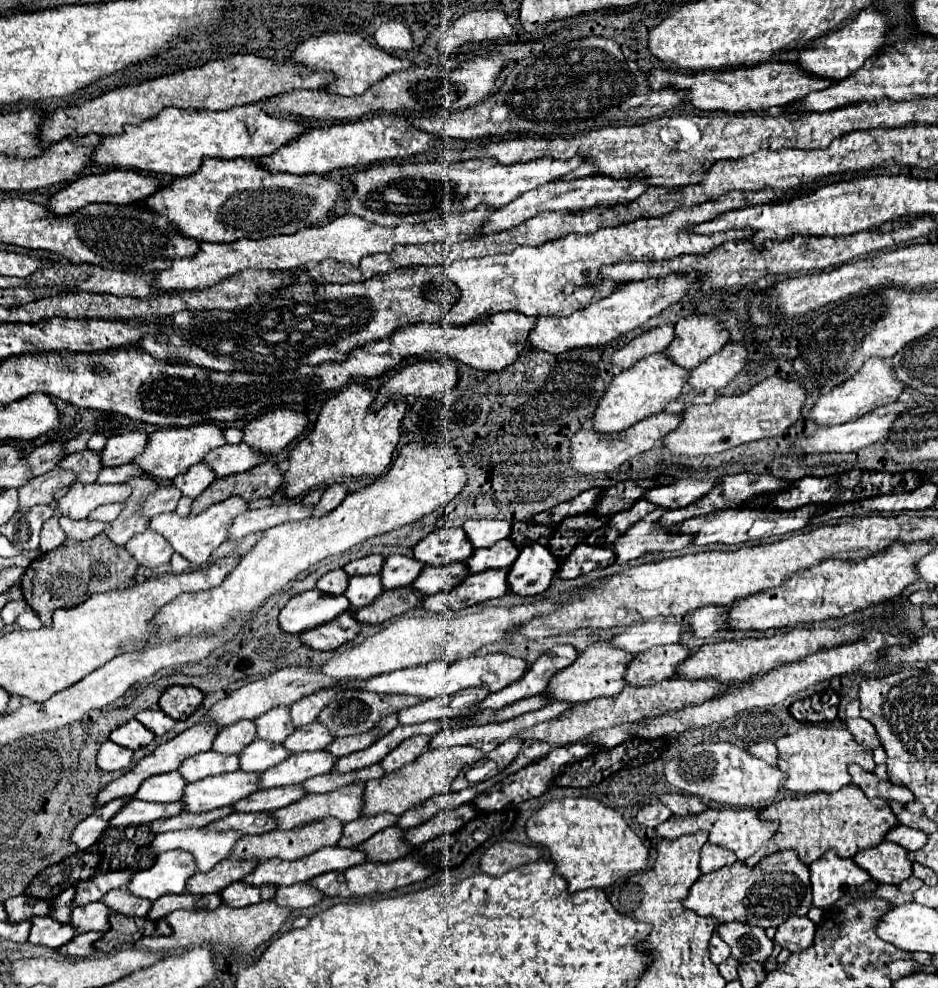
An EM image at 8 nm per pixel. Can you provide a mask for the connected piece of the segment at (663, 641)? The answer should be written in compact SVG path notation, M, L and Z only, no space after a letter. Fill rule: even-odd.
M647 621L647 623L637 623L637 625L627 627L621 635L613 637L611 643L637 655L637 653L643 653L651 647L659 647L659 645L667 645L667 643L679 643L681 637L683 637L683 625L681 623Z

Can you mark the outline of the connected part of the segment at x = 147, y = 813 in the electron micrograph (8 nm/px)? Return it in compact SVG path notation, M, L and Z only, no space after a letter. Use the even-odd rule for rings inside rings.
M131 799L113 819L111 827L129 827L129 825L143 825L153 823L163 817L173 817L185 809L183 801L177 803L145 803L139 799Z

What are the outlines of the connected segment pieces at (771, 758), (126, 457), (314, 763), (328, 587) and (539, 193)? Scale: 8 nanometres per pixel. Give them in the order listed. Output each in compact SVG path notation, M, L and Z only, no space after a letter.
M763 741L763 743L755 743L755 745L751 745L749 749L747 749L753 757L757 757L757 759L763 759L765 763L769 763L769 765L777 765L777 759L779 759L779 753L777 753L777 747L775 747L775 743L771 743L771 741Z
M123 433L107 439L101 451L103 467L119 467L131 463L141 449L145 449L147 435L145 433Z
M313 751L313 753L293 753L273 769L261 773L261 789L269 787L285 787L303 783L315 775L323 775L333 771L337 757L329 751Z
M337 569L337 571L323 575L317 581L317 589L323 593L329 593L329 595L341 595L341 593L345 593L347 583L349 583L349 575L343 569Z
M589 175L589 177L581 177L581 179L573 179L573 181L549 181L537 189L531 189L531 191L519 195L515 201L511 201L509 205L505 205L497 213L493 213L483 227L483 235L499 233L501 229L521 225L541 211L579 211L579 209L589 209L589 207L605 203L605 201L629 203L637 197L639 197L639 187L635 185L635 181L631 181L631 185L627 185L627 187L599 187L597 175Z

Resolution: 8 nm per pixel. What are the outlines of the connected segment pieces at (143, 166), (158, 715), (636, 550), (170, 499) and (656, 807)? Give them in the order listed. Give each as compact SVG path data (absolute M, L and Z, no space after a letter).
M257 103L233 107L227 111L197 111L167 107L149 123L127 127L121 135L105 137L93 155L93 163L109 167L127 167L145 173L167 173L187 177L199 171L205 157L217 159L259 159L277 153L283 145L307 133L301 121L293 117L267 115Z
M161 709L141 711L141 713L137 713L135 719L141 721L147 729L151 729L155 735L165 735L175 725L175 721L169 715L165 715Z
M655 509L611 545L617 553L617 563L627 563L645 553L677 551L691 545L691 541L695 539L693 535L673 533L669 527L659 525L659 519L665 511L667 509Z
M169 485L169 487L159 487L159 489L155 489L153 493L147 495L147 499L143 501L141 513L143 513L145 517L155 517L155 515L159 515L159 513L175 511L179 497L181 497L181 493L179 493L173 485Z
M655 801L655 803L649 803L647 807L643 807L639 813L637 813L637 821L645 827L657 827L659 823L667 821L673 813L669 811L669 807L665 807L661 801Z

